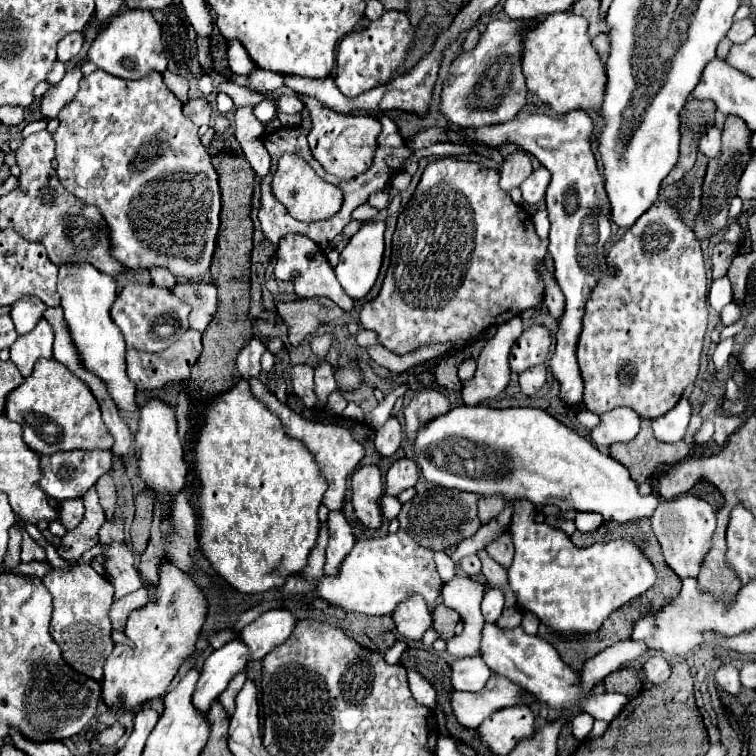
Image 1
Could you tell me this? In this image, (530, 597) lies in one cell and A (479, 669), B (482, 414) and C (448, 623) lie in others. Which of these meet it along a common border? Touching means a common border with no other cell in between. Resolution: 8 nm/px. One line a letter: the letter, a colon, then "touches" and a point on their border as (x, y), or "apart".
A: apart
B: touches (510, 501)
C: apart

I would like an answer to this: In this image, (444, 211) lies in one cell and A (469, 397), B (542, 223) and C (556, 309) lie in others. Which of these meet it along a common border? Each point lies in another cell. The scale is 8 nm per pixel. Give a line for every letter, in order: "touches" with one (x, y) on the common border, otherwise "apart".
A: touches (506, 320)
B: touches (535, 230)
C: touches (542, 281)

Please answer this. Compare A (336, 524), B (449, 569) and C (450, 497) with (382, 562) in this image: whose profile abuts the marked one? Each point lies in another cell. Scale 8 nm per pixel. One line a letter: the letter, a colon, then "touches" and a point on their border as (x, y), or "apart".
A: touches (342, 562)
B: touches (437, 569)
C: touches (416, 540)

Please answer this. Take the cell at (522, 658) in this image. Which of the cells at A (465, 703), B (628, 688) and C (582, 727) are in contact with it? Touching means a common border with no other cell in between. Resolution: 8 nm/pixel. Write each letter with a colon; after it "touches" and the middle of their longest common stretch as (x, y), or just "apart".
A: touches (518, 685)
B: touches (619, 692)
C: touches (588, 714)

